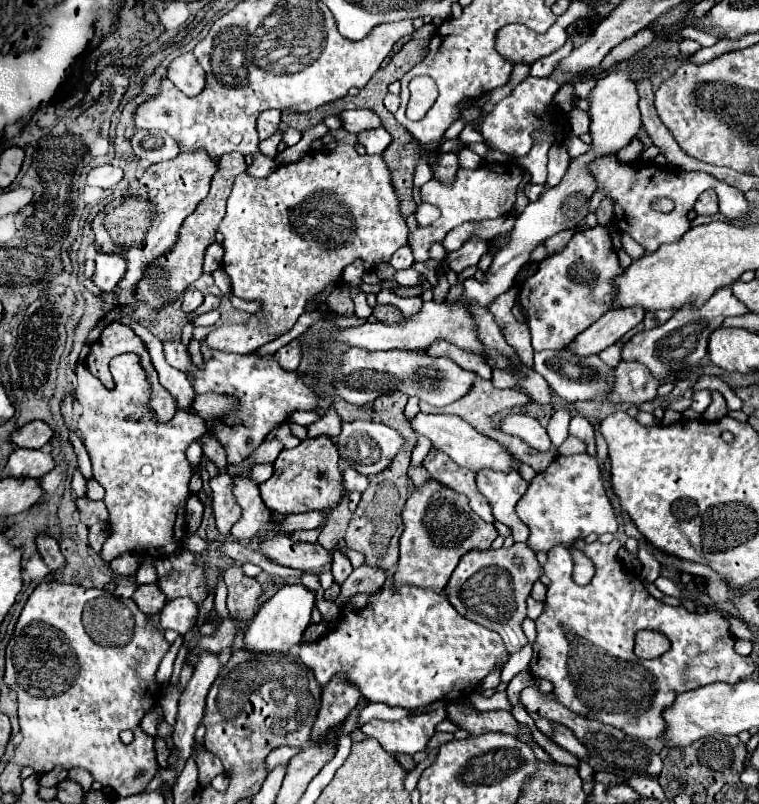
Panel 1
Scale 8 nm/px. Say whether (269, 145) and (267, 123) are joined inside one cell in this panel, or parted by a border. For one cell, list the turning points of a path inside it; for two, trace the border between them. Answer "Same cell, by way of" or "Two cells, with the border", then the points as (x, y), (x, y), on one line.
Two cells, with the border (260, 140), (268, 139), (277, 130), (277, 127), (280, 125), (280, 122), (282, 122)

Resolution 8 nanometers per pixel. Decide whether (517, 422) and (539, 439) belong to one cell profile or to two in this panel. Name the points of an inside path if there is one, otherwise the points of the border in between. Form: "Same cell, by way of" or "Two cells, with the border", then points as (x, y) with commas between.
Same cell, by way of (529, 434)

